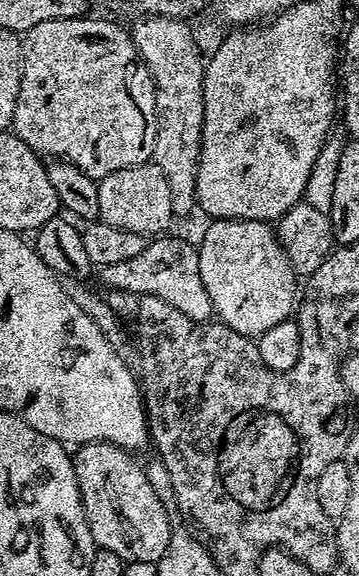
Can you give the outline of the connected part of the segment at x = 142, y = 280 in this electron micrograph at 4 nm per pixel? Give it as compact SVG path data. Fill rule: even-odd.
M153 237L139 256L122 260L122 264L103 267L104 282L108 285L105 287L128 296L158 296L158 300L166 300L166 304L178 308L178 312L186 312L192 320L209 321L214 311L206 288L202 288L202 272L198 272L200 251L184 238L168 237Z

